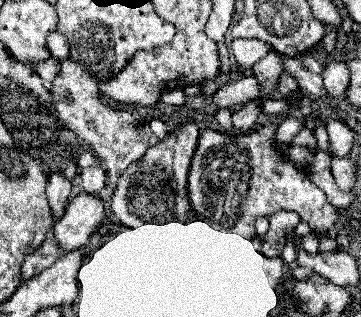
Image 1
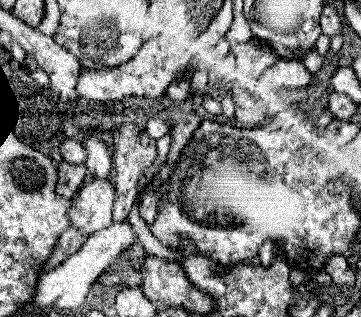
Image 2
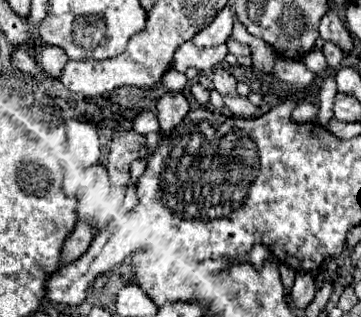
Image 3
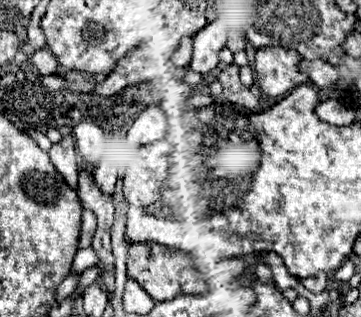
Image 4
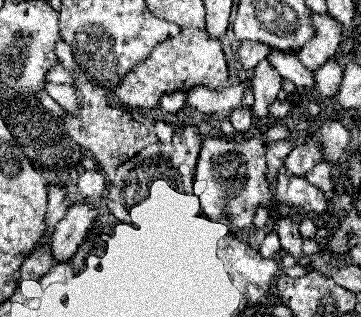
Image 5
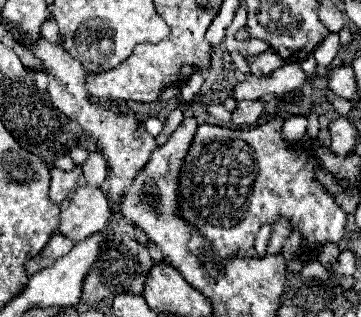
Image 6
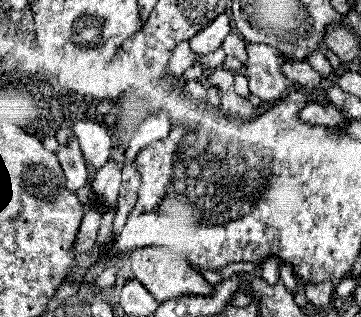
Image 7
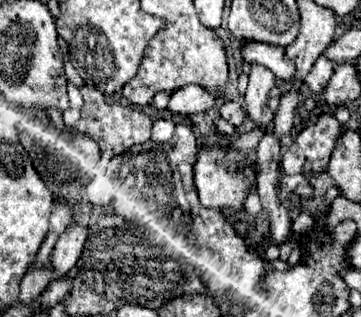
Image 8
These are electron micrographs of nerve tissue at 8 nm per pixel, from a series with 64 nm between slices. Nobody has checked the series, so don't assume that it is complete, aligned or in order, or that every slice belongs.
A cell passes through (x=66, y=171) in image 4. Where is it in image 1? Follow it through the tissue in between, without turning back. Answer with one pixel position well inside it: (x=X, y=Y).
(x=59, y=191)

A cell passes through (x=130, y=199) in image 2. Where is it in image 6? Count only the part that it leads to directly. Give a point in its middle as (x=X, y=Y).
(x=122, y=138)

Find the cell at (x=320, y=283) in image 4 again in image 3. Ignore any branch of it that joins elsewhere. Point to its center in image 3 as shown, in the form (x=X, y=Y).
(x=305, y=287)

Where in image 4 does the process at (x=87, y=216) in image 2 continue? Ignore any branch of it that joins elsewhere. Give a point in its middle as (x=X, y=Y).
(x=106, y=175)

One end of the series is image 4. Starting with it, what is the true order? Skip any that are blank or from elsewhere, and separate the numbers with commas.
4, 7, 3, 2, 6, 1, 5, 8

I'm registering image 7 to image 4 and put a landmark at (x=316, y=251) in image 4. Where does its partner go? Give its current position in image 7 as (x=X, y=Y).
(x=325, y=260)

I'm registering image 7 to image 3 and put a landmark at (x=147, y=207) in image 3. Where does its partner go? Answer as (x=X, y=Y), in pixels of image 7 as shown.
(x=160, y=213)

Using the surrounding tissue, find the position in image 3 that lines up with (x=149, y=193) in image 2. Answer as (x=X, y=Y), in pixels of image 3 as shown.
(x=140, y=186)

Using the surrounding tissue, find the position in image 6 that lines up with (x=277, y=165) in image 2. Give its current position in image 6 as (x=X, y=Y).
(x=273, y=162)

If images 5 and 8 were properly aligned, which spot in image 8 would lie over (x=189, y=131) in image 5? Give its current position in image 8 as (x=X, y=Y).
(x=183, y=127)

